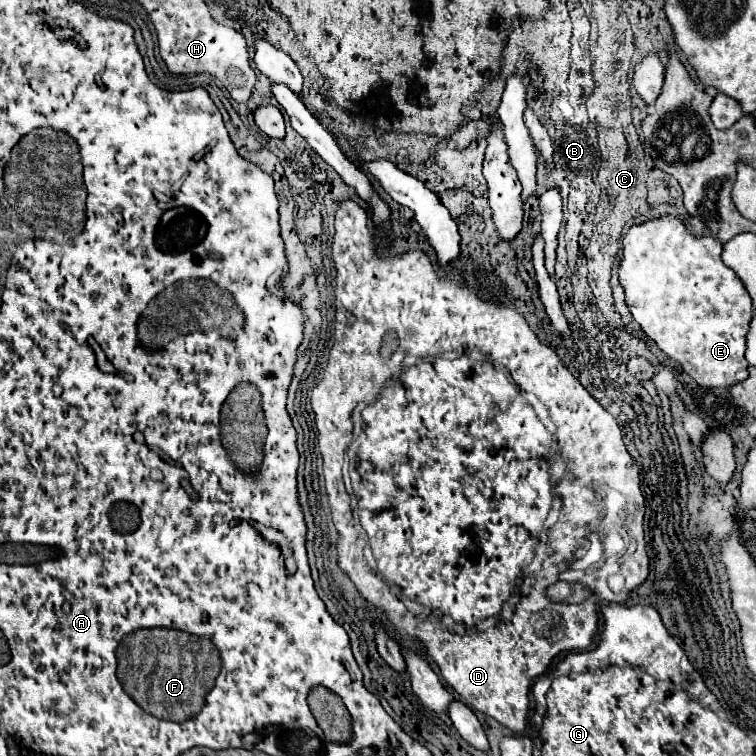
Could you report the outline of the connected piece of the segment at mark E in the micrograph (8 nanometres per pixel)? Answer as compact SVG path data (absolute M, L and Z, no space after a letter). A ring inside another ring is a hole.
M662 215L628 229L622 237L622 259L618 267L620 285L626 291L626 305L642 331L658 345L660 351L678 361L682 369L704 387L730 387L748 379L748 361L744 351L752 319L752 301L740 277L724 265L720 257L722 251L724 245L716 237L694 237L678 217Z

